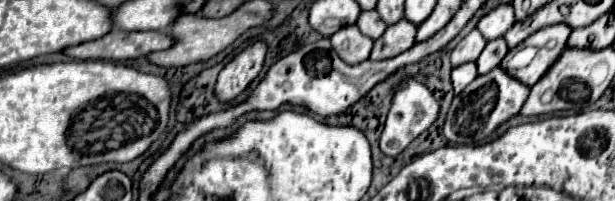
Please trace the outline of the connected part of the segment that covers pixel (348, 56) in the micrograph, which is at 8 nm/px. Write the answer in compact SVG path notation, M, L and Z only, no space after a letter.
M344 26L338 32L330 36L332 48L338 52L338 56L348 64L358 64L370 56L372 40L368 36L362 36L356 26Z

